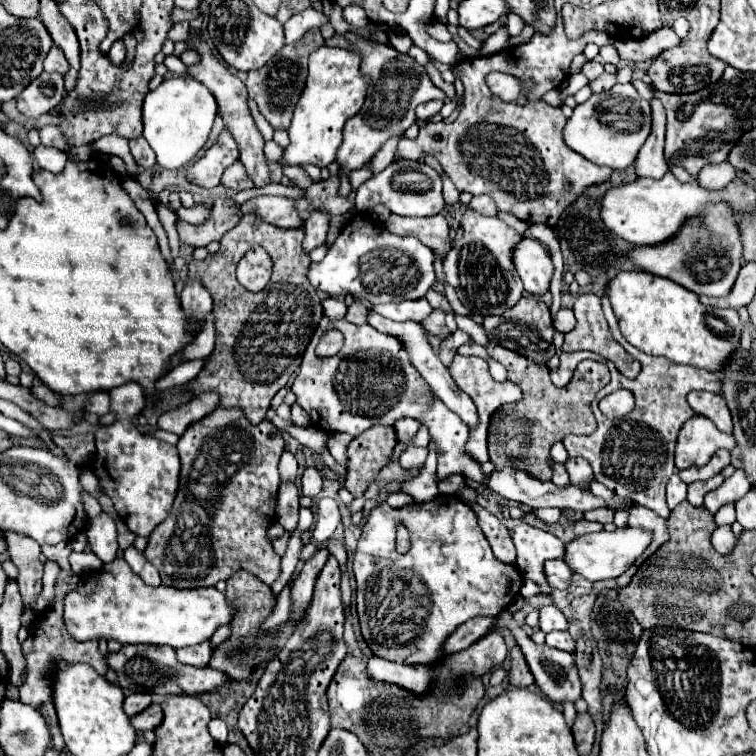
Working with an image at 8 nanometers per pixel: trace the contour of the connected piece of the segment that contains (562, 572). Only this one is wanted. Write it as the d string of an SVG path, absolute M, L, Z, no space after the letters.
M547 560L543 564L543 572L547 574L547 584L559 590L565 590L569 586L573 574L573 570L563 560Z

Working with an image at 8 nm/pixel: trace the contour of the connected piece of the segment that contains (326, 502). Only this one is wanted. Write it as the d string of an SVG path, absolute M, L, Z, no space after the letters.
M320 498L317 500L318 520L313 527L312 537L318 543L328 541L339 522L341 523L341 514L335 500L331 498Z

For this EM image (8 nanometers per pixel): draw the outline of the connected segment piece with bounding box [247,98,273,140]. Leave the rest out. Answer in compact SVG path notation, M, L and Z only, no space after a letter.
M249 98L249 110L251 110L251 114L253 114L253 118L255 118L255 124L257 124L257 128L259 128L259 132L263 134L263 138L265 140L271 140L271 136L273 136L273 130L271 130L271 124L267 122L267 120L263 120L263 114L259 114L259 108L255 106L255 100L251 100Z

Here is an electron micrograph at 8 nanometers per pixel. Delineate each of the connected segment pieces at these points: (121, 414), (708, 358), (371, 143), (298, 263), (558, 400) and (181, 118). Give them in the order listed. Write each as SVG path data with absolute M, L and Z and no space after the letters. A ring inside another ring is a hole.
M127 382L109 392L111 410L117 414L115 424L99 428L95 433L97 452L93 472L99 478L101 490L113 500L121 520L137 536L149 536L153 528L167 518L177 484L179 484L179 456L177 448L157 438L143 436L131 424L131 418L145 406L143 388L137 382Z
M619 272L607 284L605 294L619 318L625 340L647 354L715 372L739 346L741 320L737 310L711 310L699 302L697 294L691 294L691 290L685 290L669 278L649 272Z
M347 32L345 36L333 36L325 44L347 48L347 50L359 54L363 76L367 76L367 80L369 80L365 104L359 110L359 114L355 114L353 118L347 120L345 134L343 134L343 144L337 152L337 162L339 162L339 166L345 174L349 170L365 166L371 160L371 156L389 138L401 136L411 124L415 124L417 122L417 116L415 116L415 106L417 104L433 100L433 98L445 100L445 92L439 90L431 82L425 68L421 68L411 56L401 54L391 46L375 44L373 40L367 40L359 34L351 34L351 32Z
M245 214L239 226L221 238L221 248L215 254L209 254L203 262L189 262L187 276L203 282L211 292L217 336L215 350L187 390L193 396L201 396L211 390L217 392L219 408L243 410L251 424L259 424L265 418L271 398L299 368L303 350L315 332L315 326L323 318L321 298L307 280L311 258L309 254L303 254L303 238L303 230L271 226L253 214ZM259 224L263 224L263 230ZM257 240L273 258L273 276L269 286L259 294L251 294L239 286L235 266L243 254L257 244Z
M489 344L487 354L501 362L507 372L509 380L519 384L523 390L521 402L505 404L501 406L489 424L489 456L497 470L511 466L517 466L525 472L529 472L535 478L551 480L553 468L549 464L549 450L555 442L563 440L567 434L591 434L597 426L595 416L591 412L591 402L595 394L609 382L609 368L595 360L583 360L571 382L563 388L557 388L549 380L547 366L535 366L529 358L523 358L521 354L515 354L513 350L507 350L503 346Z
M177 76L163 80L143 102L143 136L157 156L157 164L167 170L185 168L197 152L205 146L217 116L217 102L213 94L191 76Z

